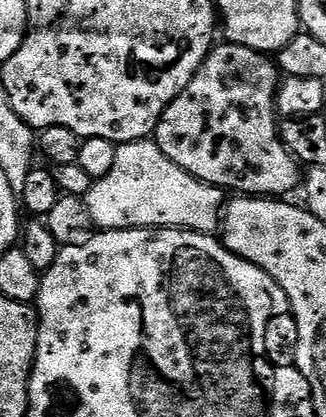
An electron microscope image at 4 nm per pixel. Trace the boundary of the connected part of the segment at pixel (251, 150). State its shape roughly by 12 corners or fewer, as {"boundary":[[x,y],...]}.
{"boundary":[[212,47],[153,142],[202,183],[290,196],[281,72]]}

